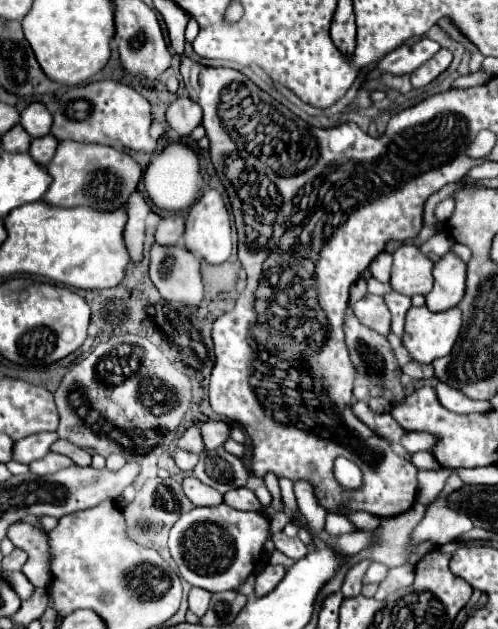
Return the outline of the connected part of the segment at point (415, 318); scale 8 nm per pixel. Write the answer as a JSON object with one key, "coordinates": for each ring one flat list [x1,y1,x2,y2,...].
{"coordinates":[[411,306,405,318,403,344,417,362,433,362,451,352,461,330,461,308,431,312,427,306]]}

